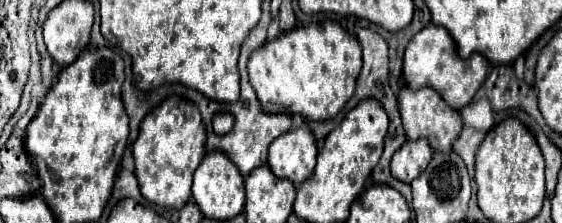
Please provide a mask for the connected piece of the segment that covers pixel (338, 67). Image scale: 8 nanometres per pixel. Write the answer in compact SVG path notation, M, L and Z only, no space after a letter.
M337 22L311 24L283 32L249 58L249 78L265 112L301 114L323 122L333 118L353 96L361 72L361 46Z

